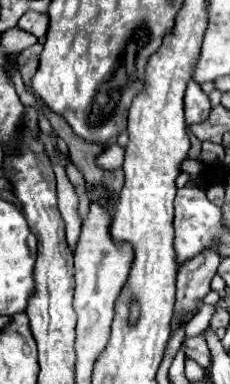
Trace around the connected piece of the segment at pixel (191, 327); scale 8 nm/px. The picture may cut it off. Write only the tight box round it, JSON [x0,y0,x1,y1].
[186,304,214,337]

